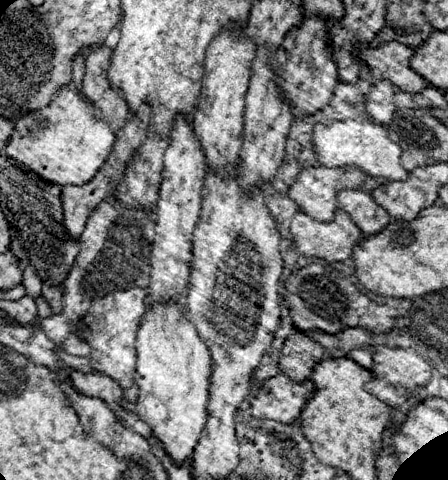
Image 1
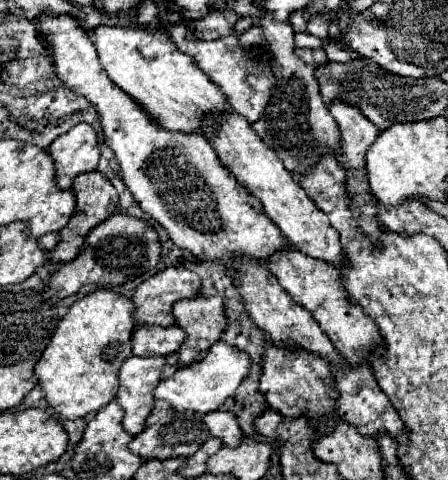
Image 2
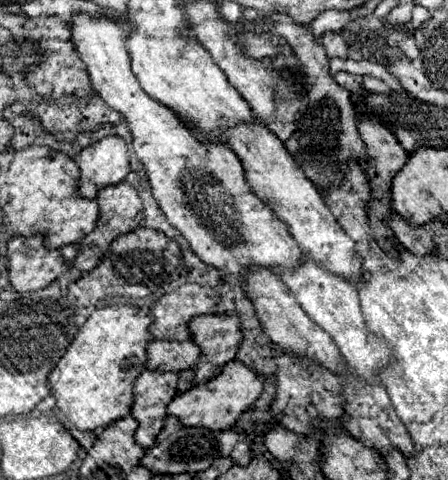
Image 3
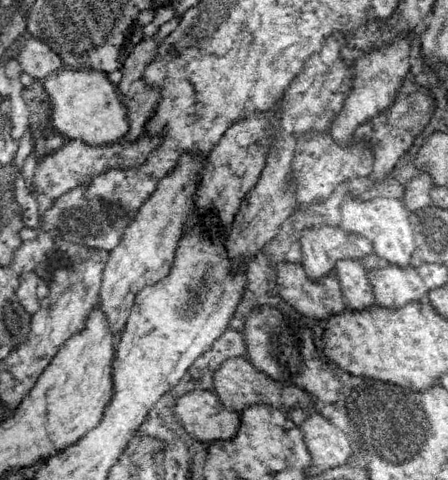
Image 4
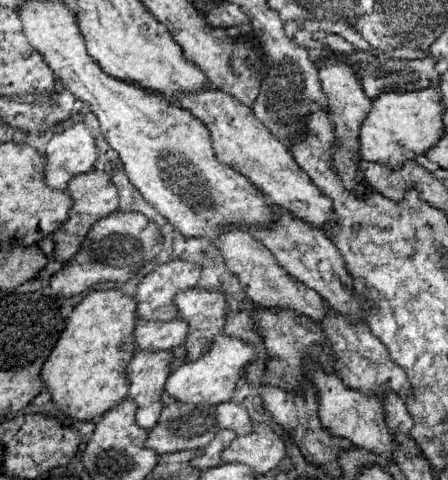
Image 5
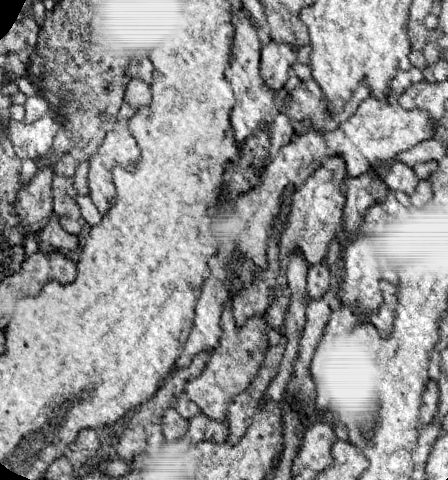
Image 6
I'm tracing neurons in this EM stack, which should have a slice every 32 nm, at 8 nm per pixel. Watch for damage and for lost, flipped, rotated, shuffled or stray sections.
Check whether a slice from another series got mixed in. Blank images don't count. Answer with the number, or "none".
6

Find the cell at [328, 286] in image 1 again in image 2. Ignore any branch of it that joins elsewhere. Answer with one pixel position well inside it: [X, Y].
[121, 248]

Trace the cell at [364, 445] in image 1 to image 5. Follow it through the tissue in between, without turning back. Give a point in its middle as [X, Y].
[3, 182]

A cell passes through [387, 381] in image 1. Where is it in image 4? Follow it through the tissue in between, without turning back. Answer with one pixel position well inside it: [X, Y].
[327, 443]

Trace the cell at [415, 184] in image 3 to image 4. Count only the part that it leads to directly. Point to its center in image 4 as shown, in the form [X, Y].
[84, 104]

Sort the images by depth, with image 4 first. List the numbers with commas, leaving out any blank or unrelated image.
4, 5, 3, 2, 1

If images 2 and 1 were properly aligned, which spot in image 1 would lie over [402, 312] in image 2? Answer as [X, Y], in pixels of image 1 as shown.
[179, 51]

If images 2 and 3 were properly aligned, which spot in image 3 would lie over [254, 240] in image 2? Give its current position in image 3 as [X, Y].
[279, 260]

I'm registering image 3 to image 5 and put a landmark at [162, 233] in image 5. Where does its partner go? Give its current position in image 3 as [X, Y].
[181, 256]

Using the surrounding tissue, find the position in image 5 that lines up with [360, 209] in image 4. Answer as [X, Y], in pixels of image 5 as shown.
[228, 359]

